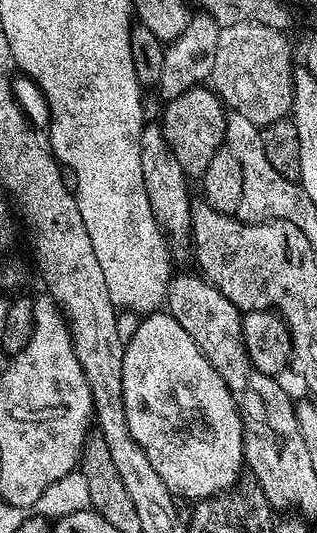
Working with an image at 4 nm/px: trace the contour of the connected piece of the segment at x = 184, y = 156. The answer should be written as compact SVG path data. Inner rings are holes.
M198 86L185 90L180 97L165 104L161 125L165 141L188 178L201 178L213 162L213 154L224 147L227 125L225 105L210 87Z

